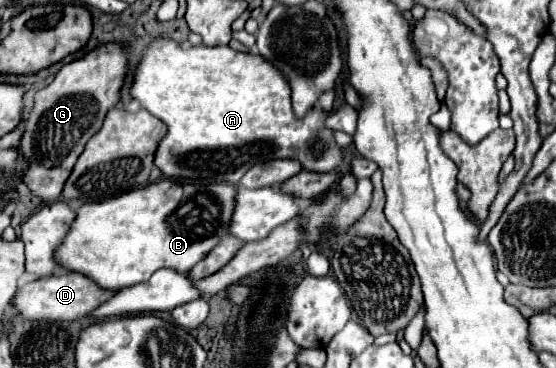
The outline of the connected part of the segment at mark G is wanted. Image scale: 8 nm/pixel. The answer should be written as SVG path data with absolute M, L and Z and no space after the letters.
M105 43L105 45L95 47L87 55L63 65L63 69L57 73L55 81L35 95L35 107L25 119L27 125L25 125L25 133L21 139L21 151L31 161L31 167L25 171L23 181L45 203L53 203L61 197L63 185L65 185L77 157L83 153L85 143L89 141L91 135L97 133L107 111L121 101L121 89L125 85L127 65L129 65L129 61L127 61L125 47L121 43Z

